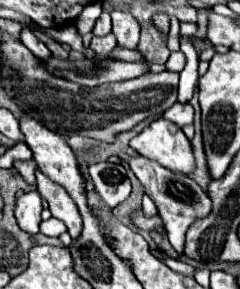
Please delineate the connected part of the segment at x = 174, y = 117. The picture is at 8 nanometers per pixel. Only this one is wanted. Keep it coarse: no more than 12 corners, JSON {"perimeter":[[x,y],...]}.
{"perimeter":[[173,104],[163,112],[167,120],[183,128],[193,124],[191,104]]}

